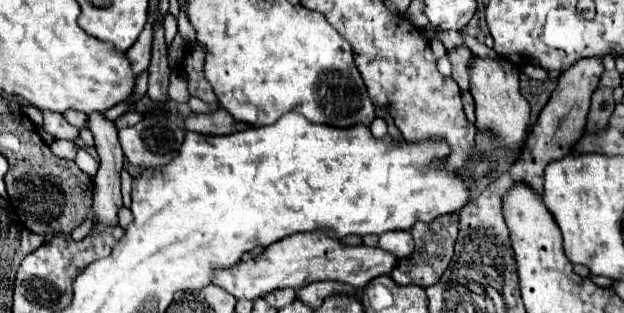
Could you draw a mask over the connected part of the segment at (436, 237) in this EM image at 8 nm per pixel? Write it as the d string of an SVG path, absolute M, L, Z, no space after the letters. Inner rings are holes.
M444 214L440 218L436 218L434 222L430 224L424 224L424 222L416 222L410 232L414 234L414 252L402 260L396 262L394 270L390 272L392 280L396 284L416 284L416 286L422 286L422 288L428 288L432 284L436 284L442 276L442 272L446 270L446 266L450 264L450 258L452 258L452 250L454 250L454 242L456 242L456 236L458 236L458 214Z

